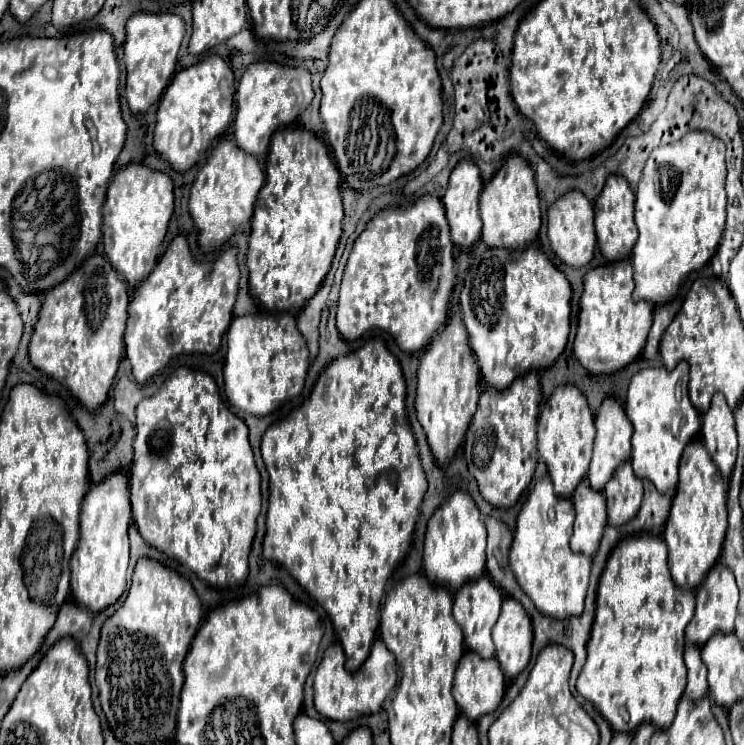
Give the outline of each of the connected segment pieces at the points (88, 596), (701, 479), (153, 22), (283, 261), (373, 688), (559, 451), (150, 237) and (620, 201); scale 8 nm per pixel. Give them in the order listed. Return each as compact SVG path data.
M117 472L117 476L109 476L101 484L89 488L81 510L81 538L71 556L71 594L81 608L93 614L115 604L125 592L129 566L129 522L129 480L123 472Z
M701 440L691 442L679 464L679 486L663 538L669 548L669 570L677 586L697 588L717 564L727 532L727 480L717 472Z
M133 14L127 20L127 38L123 44L125 66L127 66L127 86L125 96L133 114L143 114L153 102L157 102L167 88L175 66L181 38L185 32L183 18L177 14Z
M293 126L275 132L265 182L251 220L249 292L269 310L297 312L323 284L341 238L341 176L325 144L313 132Z
M377 640L371 648L371 654L369 654L367 662L357 672L347 672L344 666L345 660L341 644L335 642L325 652L325 658L317 666L315 682L313 682L317 712L323 714L325 718L337 720L337 722L347 722L347 720L355 720L359 716L377 714L383 706L385 696L395 688L395 684L399 680L395 656L385 648L385 644L381 640Z
M569 384L555 388L547 404L549 408L541 408L539 412L539 430L537 430L539 456L547 464L547 472L551 476L557 496L571 498L579 482L587 478L595 440L595 424L593 424L595 418L593 412L589 410L585 396L575 386Z
M129 164L115 172L103 204L103 246L107 260L131 288L137 288L155 268L171 214L173 182L167 174L143 164Z
M609 176L605 188L601 190L601 194L595 200L595 230L597 230L597 244L601 248L601 254L609 260L609 262L617 262L617 260L627 260L625 256L631 254L631 248L639 236L635 220L633 220L633 212L635 212L635 194L629 188L629 182L621 176Z

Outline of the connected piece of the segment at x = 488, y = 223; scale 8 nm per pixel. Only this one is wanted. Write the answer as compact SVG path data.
M509 156L501 170L485 184L481 192L481 220L483 242L491 248L527 248L537 240L537 232L541 228L541 208L535 172L527 160L521 156Z

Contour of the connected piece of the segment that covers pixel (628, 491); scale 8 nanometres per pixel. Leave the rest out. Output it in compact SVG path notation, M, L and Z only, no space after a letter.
M631 462L617 468L613 480L605 486L605 498L611 526L621 526L639 512L643 500L643 480L635 476Z

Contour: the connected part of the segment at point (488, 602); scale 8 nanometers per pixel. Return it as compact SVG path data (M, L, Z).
M481 576L481 580L473 580L473 584L465 584L465 588L455 592L453 616L457 624L461 624L463 628L465 646L477 652L481 658L491 658L495 654L495 644L491 640L491 628L497 622L499 612L501 612L501 592L487 576Z

